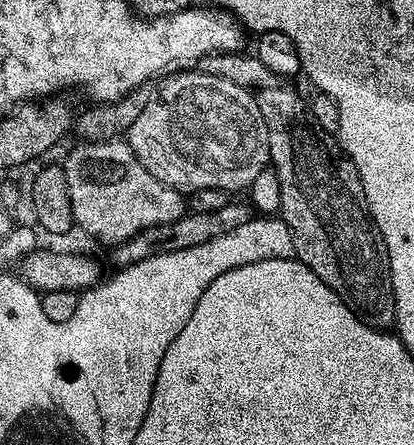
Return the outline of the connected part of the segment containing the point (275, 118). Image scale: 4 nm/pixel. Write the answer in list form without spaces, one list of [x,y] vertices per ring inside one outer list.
[[[279,84],[268,89],[259,89],[257,100],[267,128],[270,164],[280,180],[279,213],[293,235],[295,257],[305,267],[312,269],[317,279],[328,285],[366,325],[372,325],[374,329],[390,330],[395,324],[395,296],[387,244],[371,217],[357,167],[343,152],[338,140],[317,123],[311,114],[310,104],[305,97],[303,101],[301,94]]]

